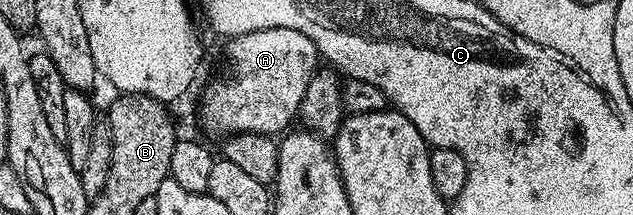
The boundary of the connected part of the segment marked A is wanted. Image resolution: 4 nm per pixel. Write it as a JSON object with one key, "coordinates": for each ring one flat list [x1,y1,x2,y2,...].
{"coordinates":[[276,27,275,29,263,29,262,31,252,31,246,35,238,35,230,38,229,43,229,79,217,79,214,83,209,83,205,87,205,92,201,95,201,123,209,131,214,131,220,137,228,137,238,135,239,133,259,133,260,135,280,136,282,133,290,130,292,119,298,118,301,102,303,101,303,93,307,93,307,81,311,81,313,72,318,70,319,56,315,45,309,37,303,37,303,33,295,33,295,29,283,29]]}

